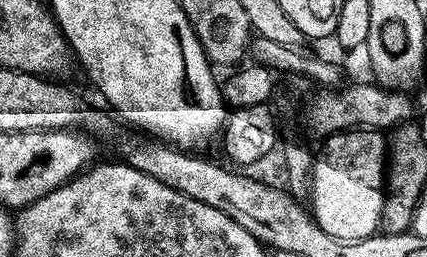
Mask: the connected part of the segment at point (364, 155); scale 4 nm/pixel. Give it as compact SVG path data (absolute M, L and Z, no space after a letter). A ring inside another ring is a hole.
M347 129L332 133L325 138L322 154L314 159L314 169L310 173L309 208L315 221L328 235L336 235L341 241L359 241L375 236L382 223L382 208L386 202L384 182L388 168L388 141L381 132L373 129Z

